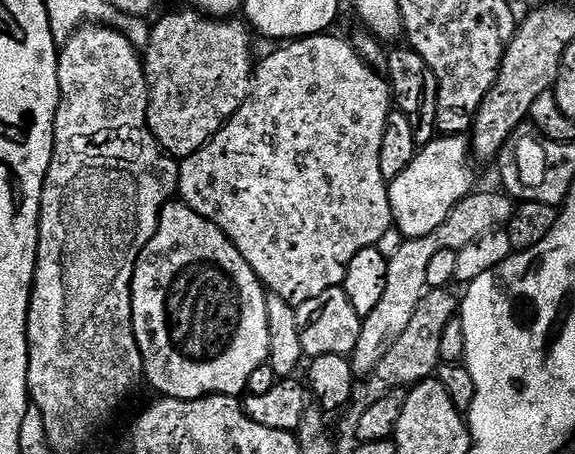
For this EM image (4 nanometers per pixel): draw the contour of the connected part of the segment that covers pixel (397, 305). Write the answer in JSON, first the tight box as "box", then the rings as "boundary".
{"box":[350,190,514,378],"boundary":[[[500,190],[480,191],[469,192],[468,197],[452,209],[452,213],[446,218],[446,222],[442,222],[442,226],[422,234],[422,238],[404,240],[401,248],[388,256],[386,291],[382,294],[378,306],[374,306],[374,310],[370,310],[370,314],[363,317],[358,334],[358,346],[350,357],[352,369],[356,371],[357,377],[367,378],[372,375],[378,362],[386,358],[386,350],[390,350],[390,346],[398,342],[402,330],[406,330],[406,325],[410,323],[410,318],[414,318],[414,310],[418,310],[418,302],[426,291],[426,266],[430,266],[430,258],[434,258],[438,250],[459,250],[474,243],[485,233],[491,233],[493,229],[503,229],[507,225],[514,211],[513,197]]]}

